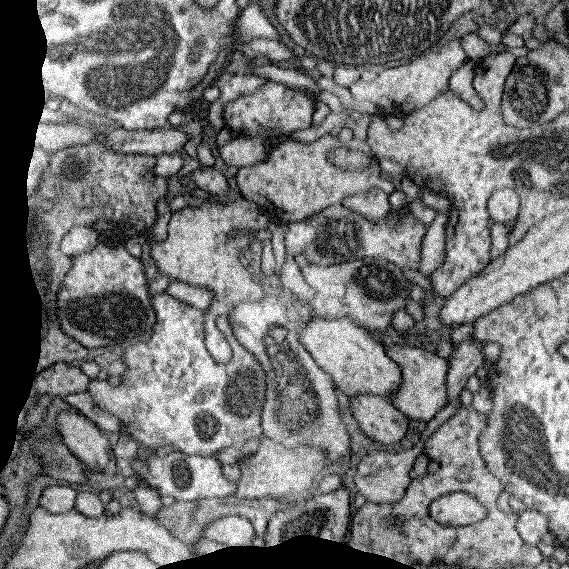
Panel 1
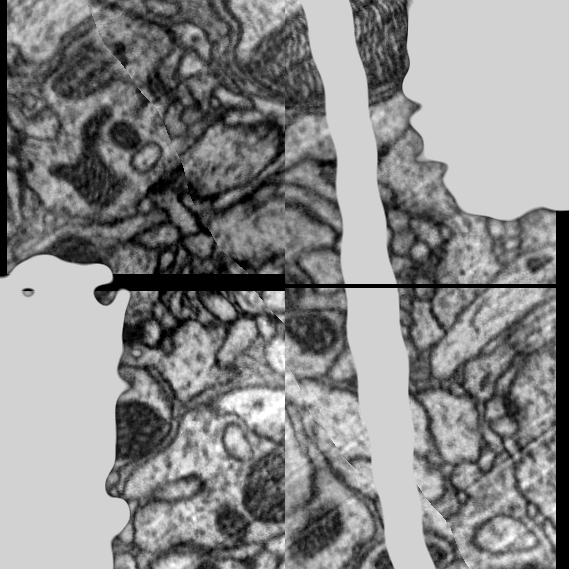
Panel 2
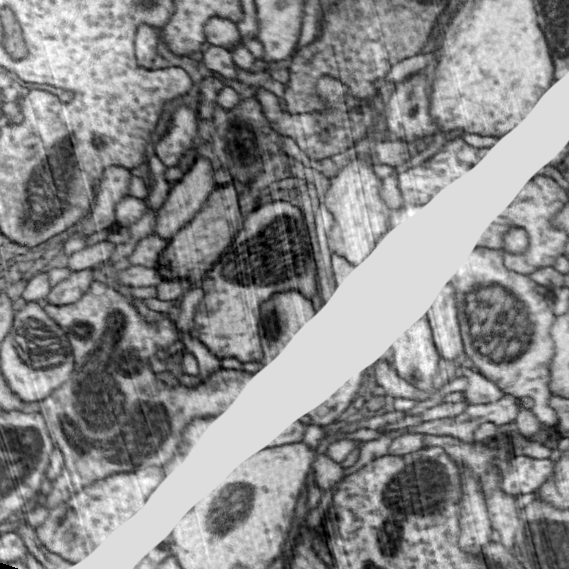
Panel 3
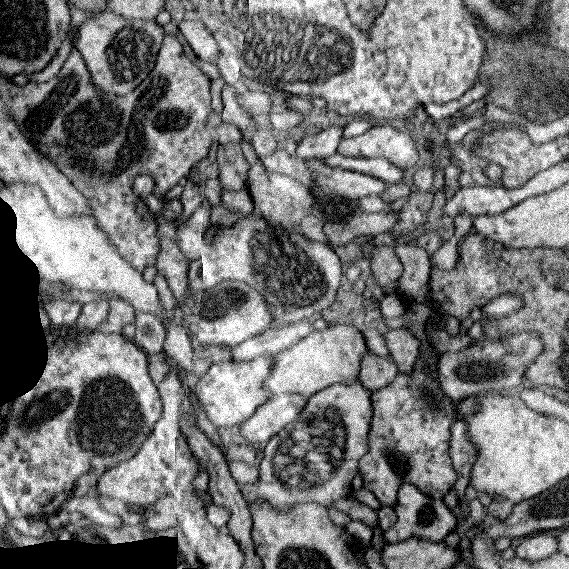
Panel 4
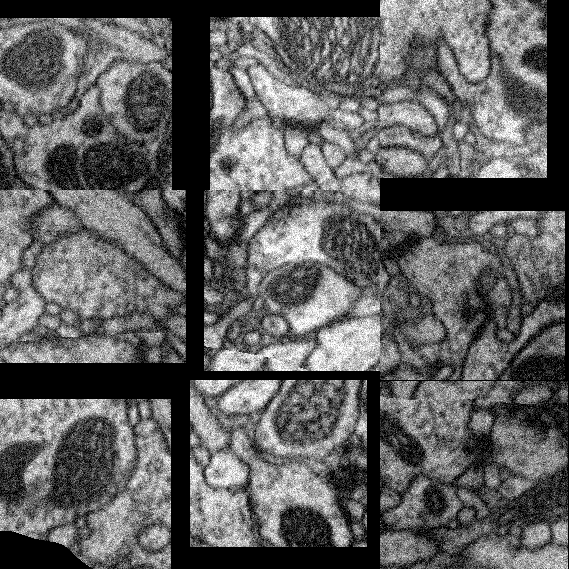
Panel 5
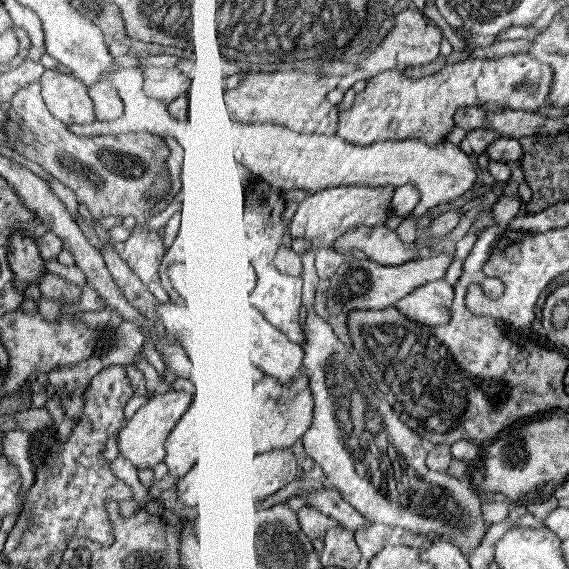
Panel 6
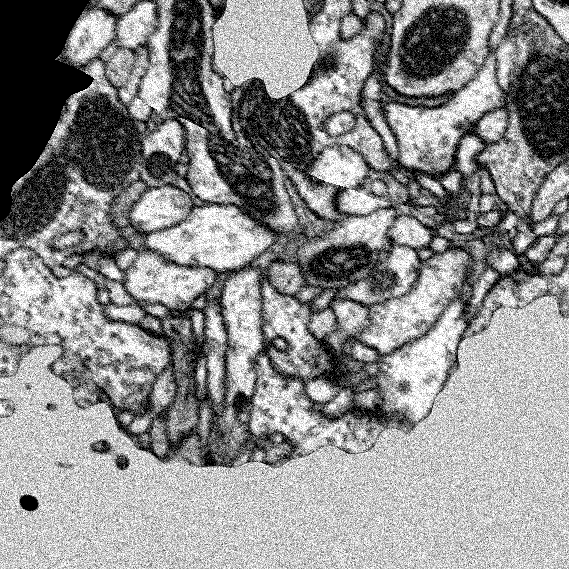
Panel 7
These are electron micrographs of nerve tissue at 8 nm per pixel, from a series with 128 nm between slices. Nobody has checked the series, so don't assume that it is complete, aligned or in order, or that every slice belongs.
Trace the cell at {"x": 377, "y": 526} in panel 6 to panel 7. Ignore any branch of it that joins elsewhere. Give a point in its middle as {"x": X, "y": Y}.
{"x": 117, "y": 68}

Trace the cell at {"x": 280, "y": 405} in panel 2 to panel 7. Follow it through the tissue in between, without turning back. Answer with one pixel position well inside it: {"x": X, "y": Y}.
{"x": 336, "y": 170}

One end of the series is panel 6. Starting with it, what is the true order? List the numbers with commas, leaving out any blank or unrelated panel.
6, 7, 2, 1, 5, 4, 3

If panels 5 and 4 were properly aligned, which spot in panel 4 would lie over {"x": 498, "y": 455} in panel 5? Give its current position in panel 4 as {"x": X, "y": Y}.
{"x": 491, "y": 467}

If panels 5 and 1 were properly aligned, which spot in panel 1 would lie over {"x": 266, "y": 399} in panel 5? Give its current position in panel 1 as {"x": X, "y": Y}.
{"x": 348, "y": 410}

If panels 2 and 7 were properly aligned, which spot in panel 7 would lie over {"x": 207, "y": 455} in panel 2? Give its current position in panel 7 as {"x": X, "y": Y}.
{"x": 340, "y": 91}

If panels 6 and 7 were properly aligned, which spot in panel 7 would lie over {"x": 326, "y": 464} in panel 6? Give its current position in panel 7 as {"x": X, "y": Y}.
{"x": 194, "y": 166}

